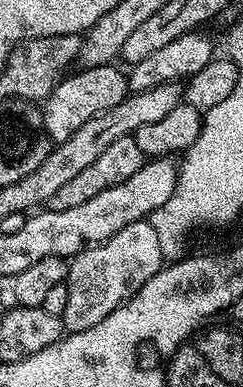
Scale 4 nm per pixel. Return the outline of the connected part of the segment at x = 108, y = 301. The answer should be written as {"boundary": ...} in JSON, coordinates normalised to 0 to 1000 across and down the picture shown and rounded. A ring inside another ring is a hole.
{"boundary":[[[597,566],[527,576],[436,623],[329,646],[280,677],[284,705],[263,729],[272,780],[247,796],[247,817],[284,858],[325,860],[395,845],[412,824],[461,814],[477,793],[527,778],[547,757],[568,757],[576,742],[675,690],[675,656],[642,597]]]}

